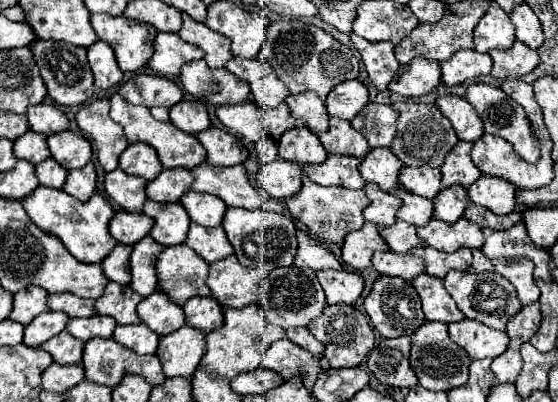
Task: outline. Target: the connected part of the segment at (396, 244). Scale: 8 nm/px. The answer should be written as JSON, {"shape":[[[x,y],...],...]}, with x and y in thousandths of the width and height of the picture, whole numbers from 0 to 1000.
{"shape":[[[710,547],[706,562],[685,567],[681,587],[699,612],[699,622],[713,627],[713,632],[728,632],[742,612],[760,612],[756,592],[749,592],[749,582],[746,582],[746,562],[735,562],[720,547]]]}

